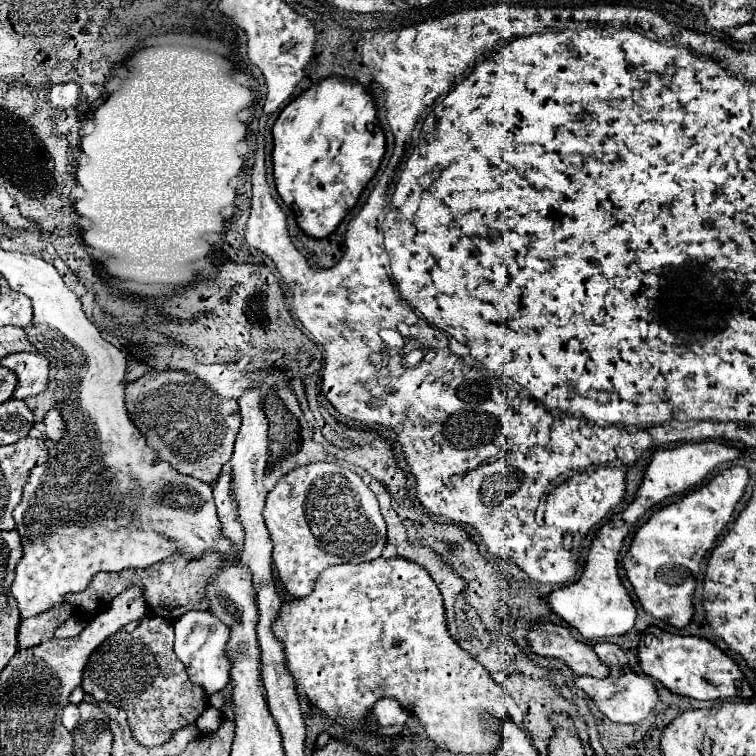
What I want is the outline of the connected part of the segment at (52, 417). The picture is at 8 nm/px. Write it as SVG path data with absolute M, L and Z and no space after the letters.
M53 408L53 410L49 410L45 414L43 424L45 424L45 442L47 444L55 444L57 440L63 438L65 424L61 422L61 416L59 416L59 410L57 408Z

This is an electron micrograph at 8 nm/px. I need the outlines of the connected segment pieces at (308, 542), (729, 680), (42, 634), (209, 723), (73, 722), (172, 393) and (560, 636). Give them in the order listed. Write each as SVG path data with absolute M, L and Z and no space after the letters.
M315 462L285 474L267 494L263 518L273 542L277 578L285 592L295 598L311 594L321 570L343 562L375 560L387 542L375 494L359 474L341 464Z
M649 626L643 634L643 638L639 640L637 646L637 658L639 658L639 668L659 680L669 692L679 694L679 696L689 696L693 700L719 700L719 698L743 698L743 684L739 682L743 678L739 666L725 654L721 652L715 644L707 642L705 638L697 638L697 636L677 636L677 634L669 634L659 630L657 626Z
M59 604L41 616L23 620L19 626L19 648L31 648L45 640L51 640L55 628L61 626L73 614L75 612L71 604Z
M209 704L205 708L205 712L201 712L201 716L199 716L199 720L195 724L197 724L197 728L199 728L199 732L203 736L215 734L219 730L219 724L221 724L221 712Z
M67 704L65 710L63 710L63 726L67 730L73 730L77 726L77 722L79 722L79 710L77 710L77 706L75 704Z
M179 370L149 372L137 382L127 384L125 404L147 444L181 474L211 482L219 476L221 466L231 460L235 436L241 426L237 400L217 398L199 378Z
M535 624L525 636L529 648L543 658L565 662L577 676L605 678L607 666L599 662L591 644L577 640L571 630L559 624Z

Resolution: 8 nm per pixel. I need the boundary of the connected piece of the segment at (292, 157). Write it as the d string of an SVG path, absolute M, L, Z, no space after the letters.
M325 78L283 108L273 124L273 176L281 200L295 212L297 226L311 238L327 238L357 204L385 154L385 134L377 124L373 96L357 82Z

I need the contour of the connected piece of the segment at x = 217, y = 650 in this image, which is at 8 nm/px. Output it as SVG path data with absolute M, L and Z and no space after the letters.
M191 610L175 622L175 654L185 664L189 680L203 688L207 696L219 692L229 684L229 658L225 654L225 644L229 640L229 628L217 620L211 612Z

